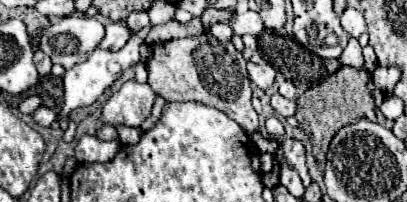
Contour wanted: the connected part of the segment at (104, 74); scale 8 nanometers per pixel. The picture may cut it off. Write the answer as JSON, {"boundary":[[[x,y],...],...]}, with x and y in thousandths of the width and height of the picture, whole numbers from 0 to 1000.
{"boundary":[[[369,129],[334,158],[324,173],[324,193],[305,223],[305,243],[295,243],[285,262],[280,252],[256,252],[256,243],[231,243],[231,262],[211,302],[201,302],[201,312],[182,322],[177,342],[167,342],[152,371],[152,391],[157,391],[157,520],[152,520],[152,540],[143,559],[140,594],[147,599],[152,579],[167,574],[172,550],[182,550],[182,540],[226,520],[300,371],[305,342],[314,342],[324,312],[339,312],[344,302],[342,233],[356,203],[366,158]]]}

